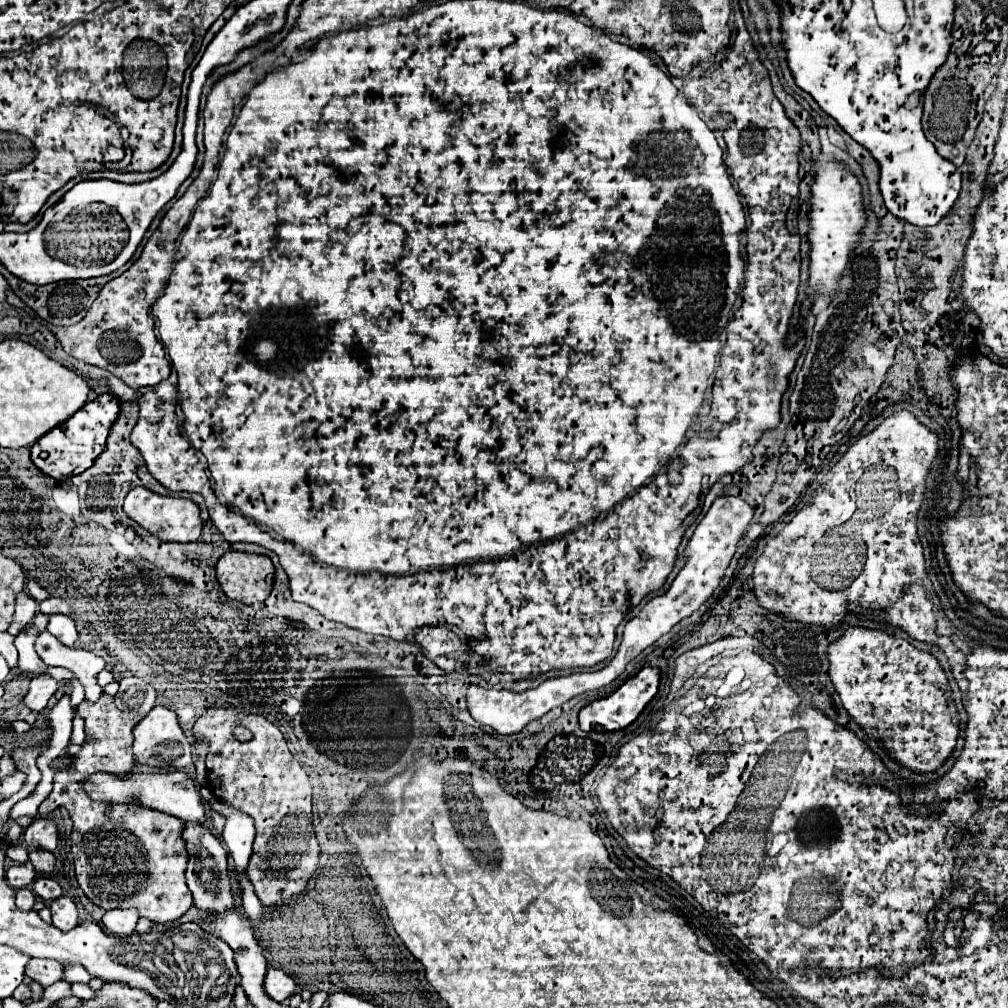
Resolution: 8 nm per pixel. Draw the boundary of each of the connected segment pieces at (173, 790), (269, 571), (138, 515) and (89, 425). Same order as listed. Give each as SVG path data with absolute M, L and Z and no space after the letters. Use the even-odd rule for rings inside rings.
M134 772L128 776L114 776L114 774L92 774L90 780L84 782L84 790L88 792L88 796L92 800L102 800L102 802L132 802L138 800L140 804L144 804L146 808L152 810L160 810L166 814L172 814L176 818L180 818L182 822L196 822L196 824L204 824L206 822L206 812L204 812L204 802L200 798L196 780L186 774L186 772L170 772L170 774L142 774L142 772Z
M226 552L216 572L226 596L244 604L264 602L274 584L274 564L262 554Z
M134 488L124 498L124 512L142 528L146 528L150 534L166 542L194 542L202 534L200 508L192 500L186 500L186 498L158 496L146 488Z
M102 394L94 402L88 402L80 412L76 412L72 418L68 418L64 424L48 432L48 436L42 436L34 446L32 446L32 462L48 476L54 480L66 480L70 476L82 474L88 470L94 460L102 454L106 446L108 432L112 424L116 422L120 414L120 400L114 394ZM40 452L48 452L48 458L42 460Z

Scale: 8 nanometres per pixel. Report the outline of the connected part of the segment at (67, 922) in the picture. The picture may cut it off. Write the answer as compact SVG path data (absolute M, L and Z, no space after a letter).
M56 898L50 902L50 910L52 910L52 924L58 928L58 930L72 930L78 926L78 910L76 910L76 904L70 900L70 898Z

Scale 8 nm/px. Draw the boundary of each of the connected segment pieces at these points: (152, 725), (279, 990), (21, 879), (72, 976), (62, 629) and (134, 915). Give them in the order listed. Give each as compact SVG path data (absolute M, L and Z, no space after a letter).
M154 706L134 728L134 746L132 754L140 764L156 766L156 768L186 768L192 764L192 746L188 738L184 736L176 714L170 708Z
M270 968L264 978L264 992L276 1002L286 1002L296 992L296 982L282 970Z
M30 862L6 870L6 880L8 884L12 884L12 888L28 888L32 886L34 878L36 878L36 870L30 866Z
M64 962L64 976L62 980L66 982L90 982L90 974L86 972L86 968L82 964L72 964L72 962Z
M52 614L50 616L50 624L48 624L48 632L54 634L62 644L66 646L74 646L78 632L76 632L76 624L70 616L64 614Z
M108 910L102 918L104 930L114 936L130 936L136 928L140 914L136 910Z

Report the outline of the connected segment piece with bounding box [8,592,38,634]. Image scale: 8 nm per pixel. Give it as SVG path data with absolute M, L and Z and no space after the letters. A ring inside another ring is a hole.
M26 592L16 594L16 612L14 612L14 620L8 628L10 634L20 634L36 616L36 600L30 598Z

